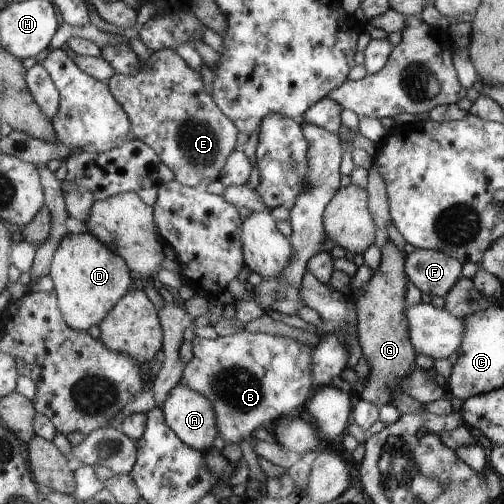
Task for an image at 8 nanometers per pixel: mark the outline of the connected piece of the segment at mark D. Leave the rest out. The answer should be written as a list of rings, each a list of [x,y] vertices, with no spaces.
[[[88,231],[68,233],[62,238],[54,253],[49,274],[63,318],[68,326],[84,332],[88,332],[92,326],[98,326],[126,296],[132,284],[127,262]]]

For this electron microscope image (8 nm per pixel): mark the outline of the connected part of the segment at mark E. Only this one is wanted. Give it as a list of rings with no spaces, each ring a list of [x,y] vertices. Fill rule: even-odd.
[[[162,49],[150,55],[148,66],[146,68],[141,66],[138,74],[129,77],[115,72],[107,82],[112,94],[123,105],[128,118],[131,119],[132,138],[150,145],[161,162],[172,170],[175,181],[187,187],[202,188],[210,182],[220,180],[221,171],[224,170],[227,159],[238,144],[236,136],[239,127],[223,113],[215,99],[204,92],[203,84],[200,73],[194,72],[172,49]]]

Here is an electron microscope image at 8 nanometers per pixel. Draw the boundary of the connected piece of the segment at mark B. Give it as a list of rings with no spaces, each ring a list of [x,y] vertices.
[[[240,332],[233,336],[217,339],[193,340],[193,356],[184,365],[180,383],[186,383],[192,390],[205,394],[212,402],[219,420],[222,444],[241,444],[244,438],[252,438],[258,426],[271,430],[275,422],[286,415],[292,415],[296,408],[310,396],[312,390],[312,358],[316,346],[304,344],[292,337],[282,337],[266,333]]]

